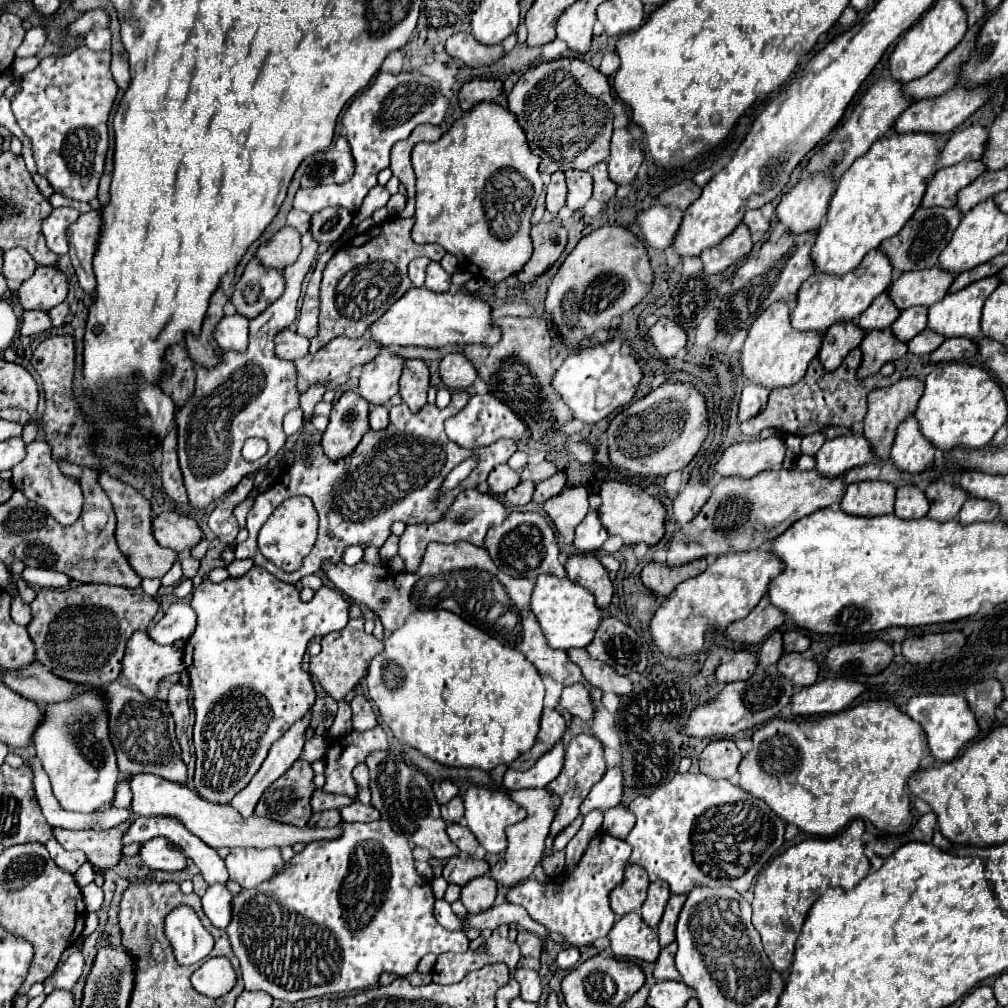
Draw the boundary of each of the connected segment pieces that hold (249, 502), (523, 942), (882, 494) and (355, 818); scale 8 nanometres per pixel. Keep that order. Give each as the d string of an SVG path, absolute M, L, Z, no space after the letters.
M247 497L242 503L240 503L234 509L233 515L237 519L240 529L246 527L246 518L253 504L254 504L254 500L251 497Z
M520 931L516 943L520 947L520 953L522 953L524 963L530 969L538 971L540 969L540 955L544 951L544 939L538 937L538 935L534 935L534 933L530 933L530 931Z
M860 481L852 483L842 497L842 511L850 515L876 517L894 513L896 487L886 481Z
M354 801L352 805L340 809L340 813L344 823L370 823L374 819L380 819L380 813L374 807L362 805L360 801Z

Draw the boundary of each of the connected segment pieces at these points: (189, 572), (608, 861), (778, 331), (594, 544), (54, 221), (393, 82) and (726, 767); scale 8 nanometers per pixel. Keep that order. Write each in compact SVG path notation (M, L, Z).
M184 557L180 563L182 563L182 571L184 571L184 577L186 579L192 579L198 573L198 567L200 567L200 561L198 559Z
M600 831L588 845L586 853L578 861L576 869L564 875L562 881L549 878L545 881L524 879L506 893L506 901L522 905L530 917L550 931L558 931L568 939L568 945L586 947L598 937L606 937L612 929L616 915L610 909L610 891L622 881L624 865L630 857L630 845L604 831Z
M776 301L754 321L742 347L740 363L746 379L768 389L798 383L804 377L808 363L818 355L818 349L822 347L822 337L822 333L798 333L796 329L792 329L790 305L786 305L786 301Z
M588 511L584 521L576 527L576 539L574 545L580 553L592 553L602 547L602 543L608 539L608 531L604 529L598 511Z
M60 207L54 209L50 213L50 217L44 221L42 231L46 237L48 247L56 253L56 255L64 255L68 253L68 241L66 241L66 231L68 227L80 217L80 211L70 209L70 207Z
M404 71L398 75L380 73L374 79L374 83L350 103L350 107L342 117L346 137L352 147L356 163L352 179L342 185L316 185L312 189L298 189L294 197L294 209L316 213L326 207L346 207L352 213L356 213L368 191L376 185L378 171L390 165L392 145L404 141L422 123L440 125L448 109L450 109L448 97L440 91L440 85L430 77L414 71Z
M714 739L700 755L700 771L714 779L728 779L736 773L740 759L742 753L732 739Z

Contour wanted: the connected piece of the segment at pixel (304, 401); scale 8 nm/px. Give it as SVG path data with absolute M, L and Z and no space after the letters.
M326 383L326 385L310 385L310 389L308 389L306 393L300 395L300 407L302 407L302 411L304 411L306 417L314 411L316 403L322 401L322 397L320 397L320 389L326 391L326 389L328 389L328 383Z

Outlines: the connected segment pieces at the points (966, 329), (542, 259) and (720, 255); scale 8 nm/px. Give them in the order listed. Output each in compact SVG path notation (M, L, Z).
M998 275L986 277L968 285L962 291L950 293L928 309L928 327L944 337L970 337L980 335L980 317L986 297L1002 283Z
M540 221L532 227L532 243L534 253L530 261L524 265L524 269L518 273L518 279L522 283L536 281L548 267L552 267L568 243L568 233L558 223L546 223Z
M744 223L730 233L730 237L722 239L716 247L710 247L700 253L700 259L704 263L704 273L714 275L726 271L734 261L740 257L746 257L752 251L752 241L750 241L750 229L746 229Z

